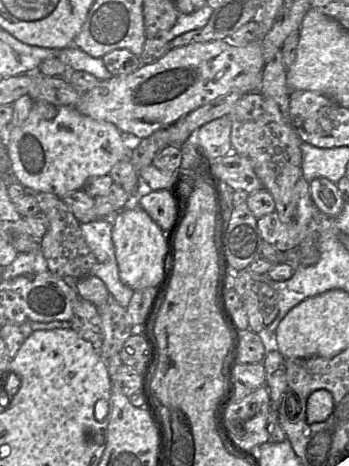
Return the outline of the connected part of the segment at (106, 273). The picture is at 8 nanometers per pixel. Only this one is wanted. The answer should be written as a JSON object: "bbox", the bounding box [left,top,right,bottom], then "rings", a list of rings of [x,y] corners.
{"bbox":[81,218,134,308],"rings":[[[101,218],[81,224],[83,236],[96,257],[96,263],[91,268],[90,274],[99,277],[115,300],[126,308],[134,290],[124,284],[119,277],[112,241],[112,228],[110,218]]]}

